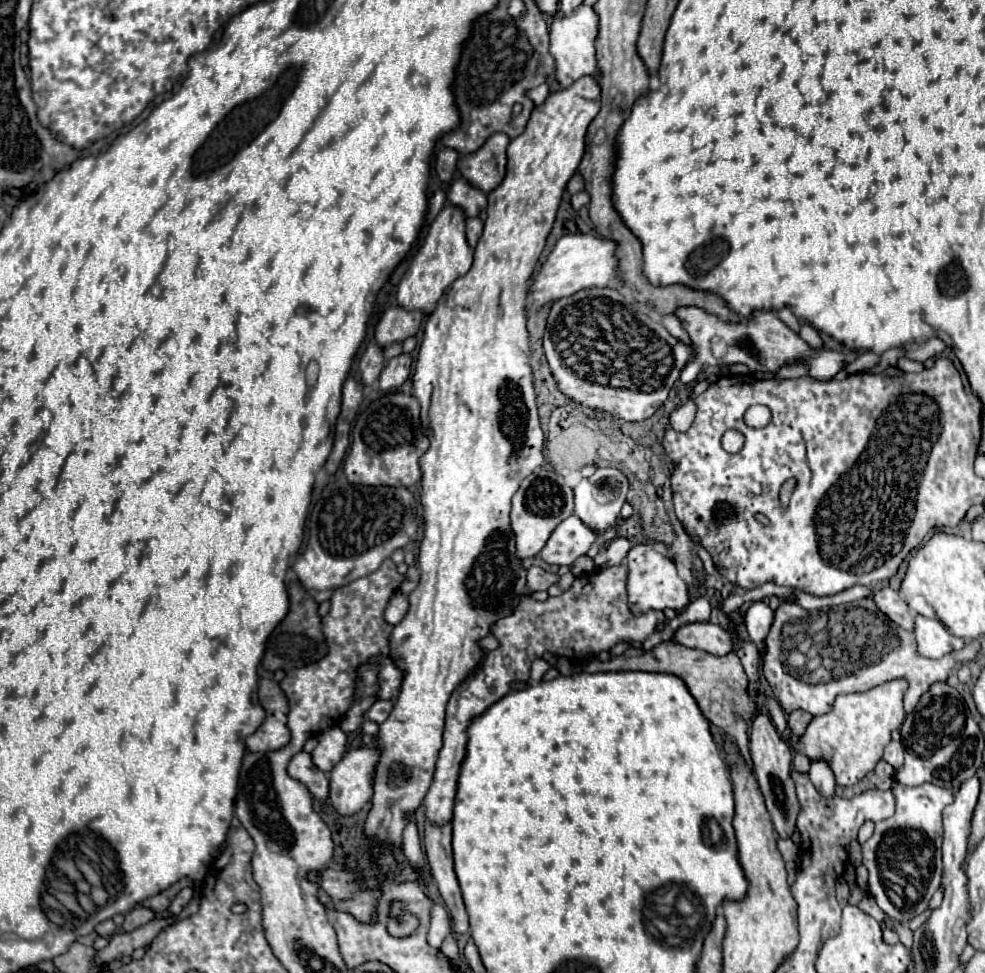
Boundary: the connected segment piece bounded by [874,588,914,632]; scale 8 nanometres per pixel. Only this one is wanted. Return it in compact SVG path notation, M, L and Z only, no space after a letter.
M892 588L878 590L874 594L874 602L900 628L904 628L908 632L914 630L914 614L910 612L910 608L906 608L906 602L902 600L902 596L896 590L892 590Z

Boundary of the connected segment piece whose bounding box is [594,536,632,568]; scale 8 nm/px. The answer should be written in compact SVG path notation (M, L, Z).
M618 536L618 538L614 538L614 540L610 542L610 546L608 546L606 550L602 550L602 552L594 558L594 564L596 564L598 568L620 564L620 562L626 558L626 554L630 552L630 548L632 548L630 540L628 540L626 536Z

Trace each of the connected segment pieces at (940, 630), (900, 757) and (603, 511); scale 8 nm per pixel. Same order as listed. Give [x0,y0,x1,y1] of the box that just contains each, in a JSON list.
[[914,616,966,658],[884,740,904,768],[574,468,628,532]]

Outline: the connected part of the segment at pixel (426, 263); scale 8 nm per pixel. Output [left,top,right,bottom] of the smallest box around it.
[396,204,472,312]

